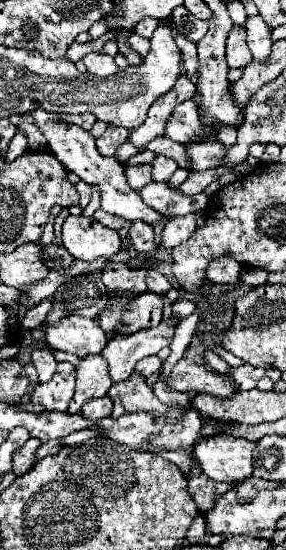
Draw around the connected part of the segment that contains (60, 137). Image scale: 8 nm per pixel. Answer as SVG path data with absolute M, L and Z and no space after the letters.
M37 110L37 112L31 112L31 116L35 118L37 126L41 128L41 132L45 134L45 138L49 140L49 146L51 146L51 152L57 156L57 160L69 170L69 172L75 172L83 182L99 188L101 192L101 208L109 214L115 214L115 216L121 216L125 220L143 220L147 224L155 224L159 222L163 216L159 212L155 212L153 208L149 208L139 192L135 192L133 188L129 188L127 180L125 180L125 172L121 172L121 164L117 158L105 158L97 152L95 148L95 138L83 130L83 128L77 128L77 126L71 126L71 124L61 124L57 120L57 114L47 114L43 110Z

